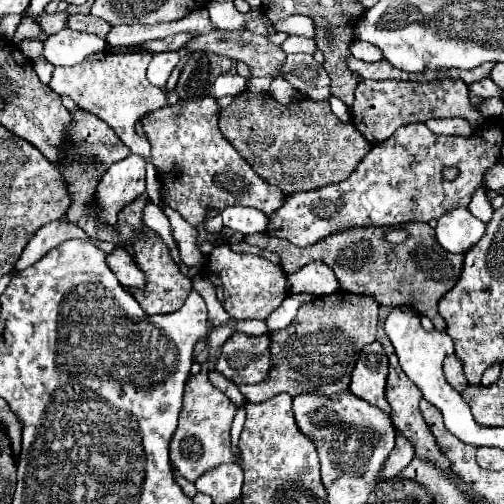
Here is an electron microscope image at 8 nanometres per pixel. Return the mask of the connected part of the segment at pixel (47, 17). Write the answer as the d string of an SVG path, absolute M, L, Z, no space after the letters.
M56 12L56 14L42 14L42 18L38 18L38 24L42 26L42 30L50 36L56 34L58 30L66 28L66 12Z

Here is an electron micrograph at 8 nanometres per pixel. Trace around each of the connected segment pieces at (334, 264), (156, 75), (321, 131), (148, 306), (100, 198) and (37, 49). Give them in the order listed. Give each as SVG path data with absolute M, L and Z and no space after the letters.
M410 222L408 230L410 230L410 238L402 244L386 242L384 240L386 228L380 226L340 230L338 234L330 234L322 238L322 242L304 248L298 248L282 238L268 236L264 232L248 236L246 242L258 248L266 248L268 252L276 252L280 256L282 270L286 274L298 272L312 260L322 260L334 270L342 290L352 294L372 296L380 306L410 306L418 314L428 316L434 322L436 330L446 330L444 318L438 314L438 302L448 290L456 286L456 280L460 278L462 272L464 254L452 254L444 250L438 244L434 236L434 228L430 224Z
M178 52L154 54L154 56L152 56L152 62L150 62L150 66L148 66L148 80L150 80L154 86L164 88L168 76L170 76L172 70L176 68L178 60L180 60L180 54L178 54Z
M242 92L232 100L230 106L222 108L220 130L224 138L238 150L238 154L252 166L252 170L258 172L258 176L266 182L278 186L286 196L346 180L356 170L358 162L362 162L362 158L372 150L372 144L352 124L342 124L332 114L328 102L316 102L310 98L282 106L270 94Z
M146 230L146 240L144 242L134 242L134 252L136 252L136 264L144 270L146 274L146 288L144 290L130 290L132 296L138 300L138 304L148 312L148 314L170 314L176 312L184 300L188 298L192 290L192 282L180 274L178 264L172 260L168 248L162 244L160 236L154 230Z
M130 154L128 158L114 162L110 170L102 176L96 192L94 206L98 210L98 220L104 224L114 224L118 212L144 194L146 158Z
M40 40L20 42L20 50L22 50L30 60L38 60L38 58L42 56L42 42L40 42Z

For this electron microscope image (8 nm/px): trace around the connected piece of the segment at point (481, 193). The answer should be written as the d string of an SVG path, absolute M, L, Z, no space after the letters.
M478 188L478 190L474 192L472 202L468 204L468 210L470 210L478 220L490 222L494 210L492 210L492 206L490 206L490 198L488 198L488 194L486 194L484 188Z

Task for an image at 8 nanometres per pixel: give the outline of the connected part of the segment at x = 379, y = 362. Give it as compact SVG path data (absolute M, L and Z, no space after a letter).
M372 342L364 346L358 356L350 380L350 392L390 414L390 404L384 398L386 376L388 376L388 356L382 344Z

